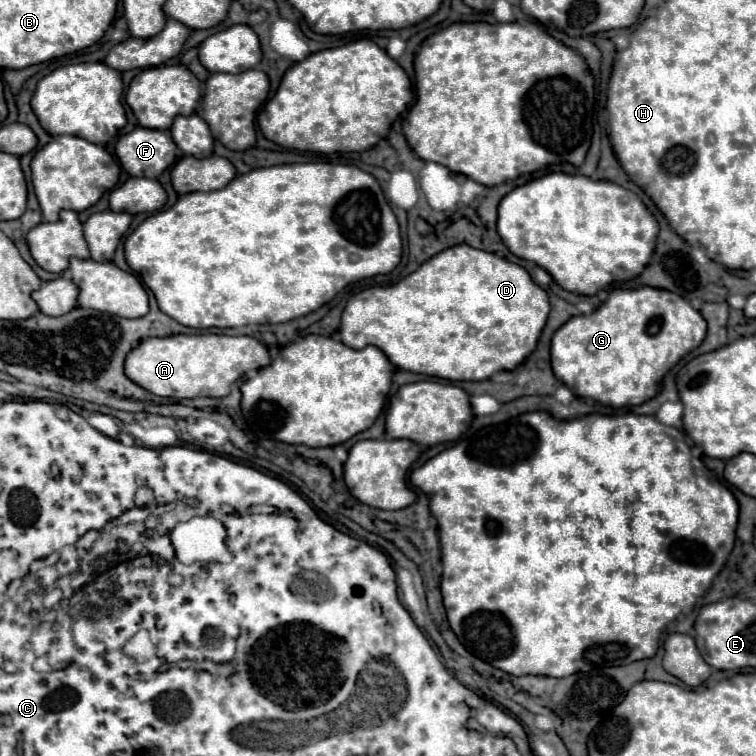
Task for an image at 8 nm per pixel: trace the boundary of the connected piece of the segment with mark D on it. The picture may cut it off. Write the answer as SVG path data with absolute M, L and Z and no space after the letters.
M456 245L434 255L392 287L372 287L354 295L342 313L340 339L352 349L368 345L382 349L398 369L448 381L484 381L498 371L516 369L536 349L548 313L546 291L530 279L524 267L470 245Z

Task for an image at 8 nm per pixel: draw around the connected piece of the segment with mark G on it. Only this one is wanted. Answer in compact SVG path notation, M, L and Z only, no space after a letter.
M652 287L614 289L608 301L602 303L590 317L572 317L554 333L550 361L554 375L558 373L558 379L576 397L590 397L610 407L640 405L658 393L658 383L664 377L664 373L672 365L676 365L686 353L690 353L690 349L698 347L704 337L704 317L680 295Z

